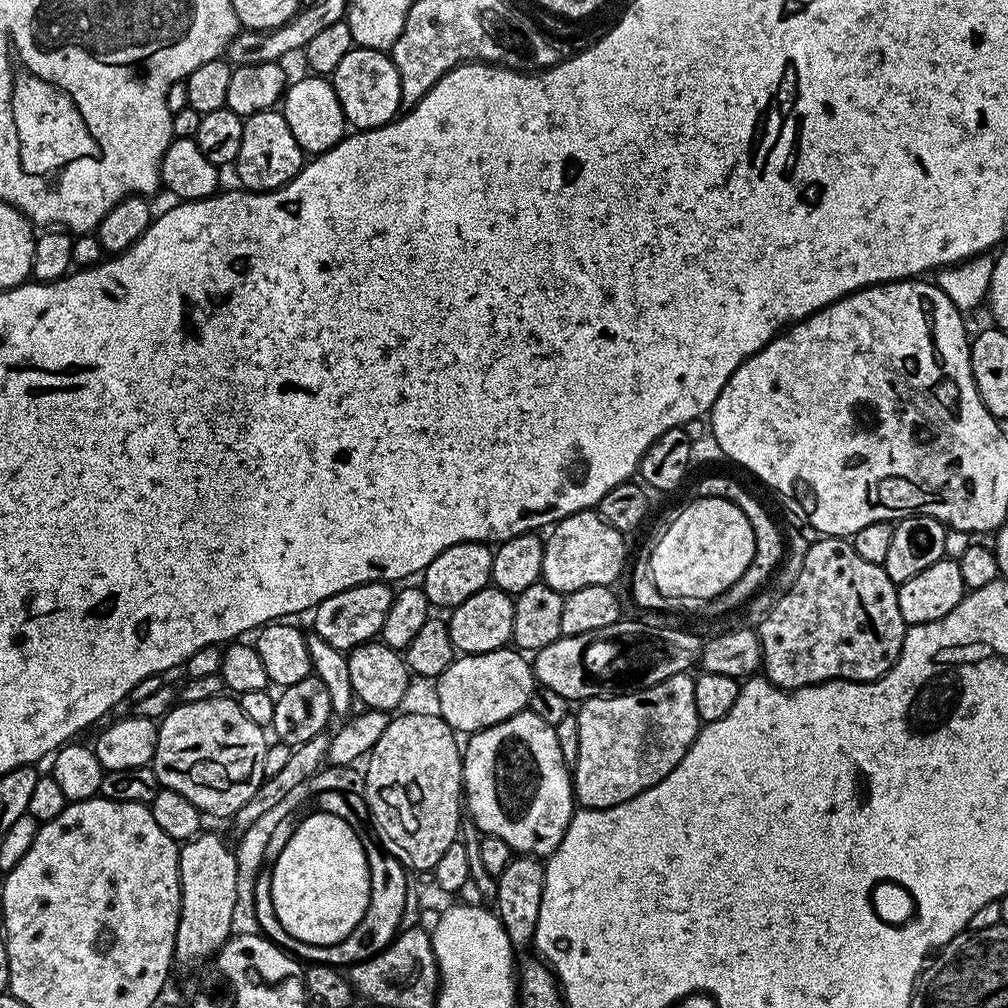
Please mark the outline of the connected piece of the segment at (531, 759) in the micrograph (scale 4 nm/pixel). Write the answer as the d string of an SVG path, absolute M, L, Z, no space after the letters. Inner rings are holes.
M527 710L511 716L509 720L498 722L489 728L483 728L480 732L473 732L467 737L466 743L462 748L464 758L464 794L463 799L466 801L466 812L470 815L471 823L480 829L481 833L494 838L502 838L502 842L506 842L506 846L512 848L513 853L520 856L530 856L537 858L547 858L558 850L558 846L562 842L562 838L566 834L566 830L572 821L574 811L574 785L570 775L569 765L565 764L562 758L562 746L558 746L558 734L555 727L546 722L542 722L542 718L538 718L538 714Z

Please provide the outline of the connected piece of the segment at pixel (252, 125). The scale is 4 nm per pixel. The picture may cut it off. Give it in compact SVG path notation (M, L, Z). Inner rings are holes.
M269 110L247 117L246 127L242 130L242 147L234 165L236 176L249 192L273 192L288 184L304 168L306 153L294 142L290 126L286 126L283 111Z

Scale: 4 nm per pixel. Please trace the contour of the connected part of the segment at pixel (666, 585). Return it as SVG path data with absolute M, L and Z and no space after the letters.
M702 496L693 501L657 538L646 565L652 585L672 602L683 602L686 598L709 600L730 590L730 586L746 574L746 566L750 566L756 549L754 530L746 514L742 514L734 502L713 496Z

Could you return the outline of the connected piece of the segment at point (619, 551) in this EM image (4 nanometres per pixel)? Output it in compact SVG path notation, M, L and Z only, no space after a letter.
M585 510L570 514L557 524L551 525L548 534L549 536L546 536L544 540L544 557L540 571L543 583L549 584L554 590L565 594L574 590L582 590L582 586L615 585L615 580L619 578L620 571L624 568L624 540L626 540L626 536L625 533L614 530L614 526L610 526L610 522L606 522L600 517L599 511Z

